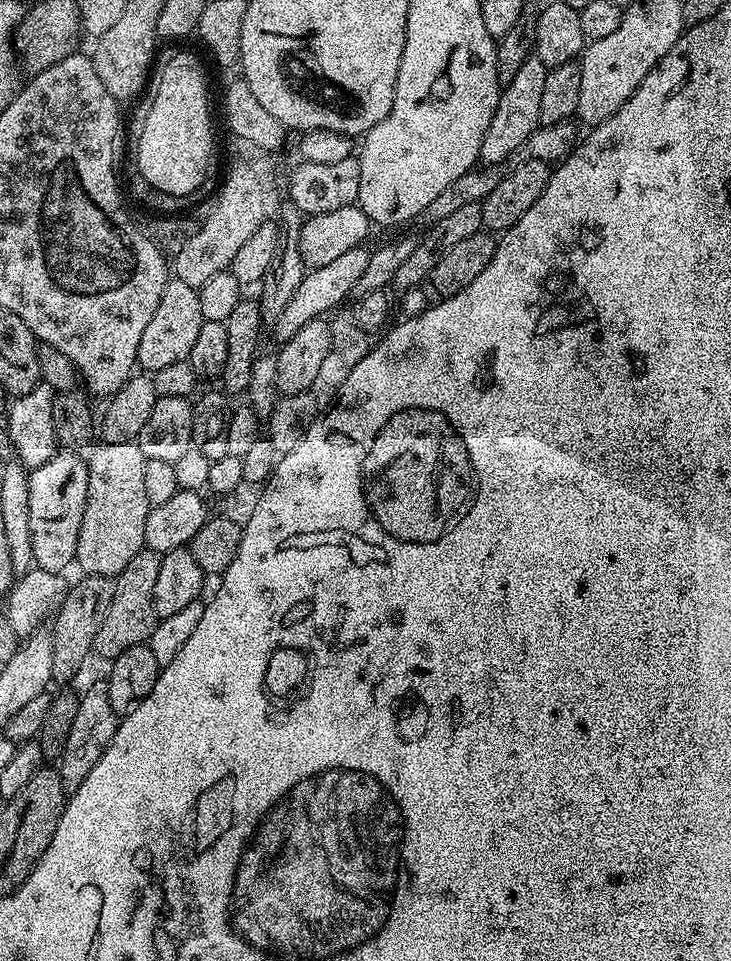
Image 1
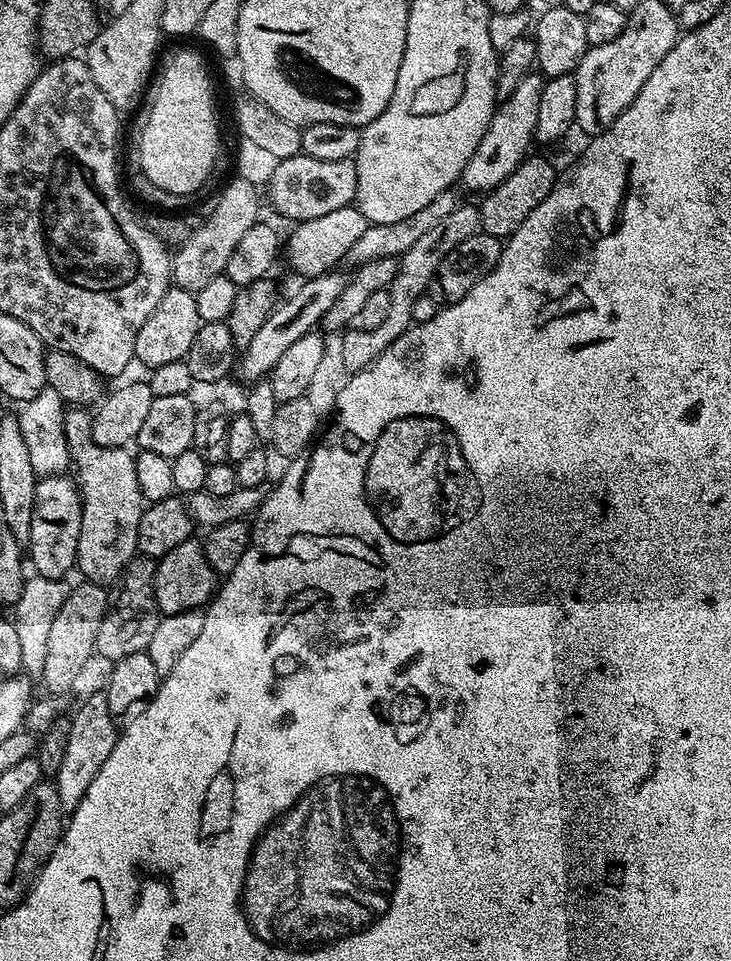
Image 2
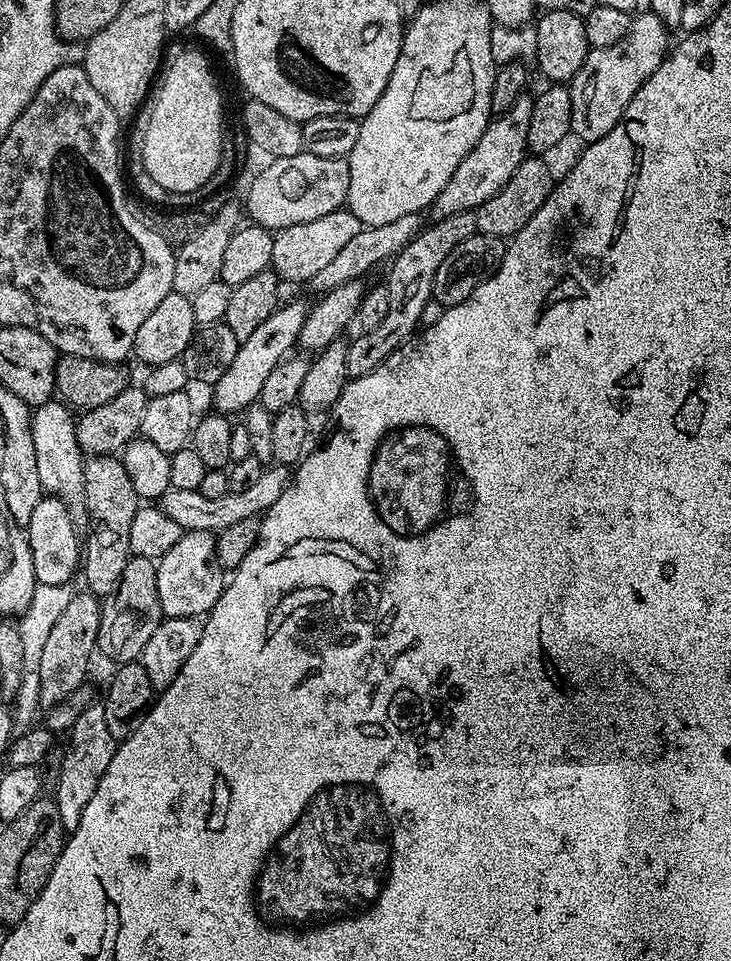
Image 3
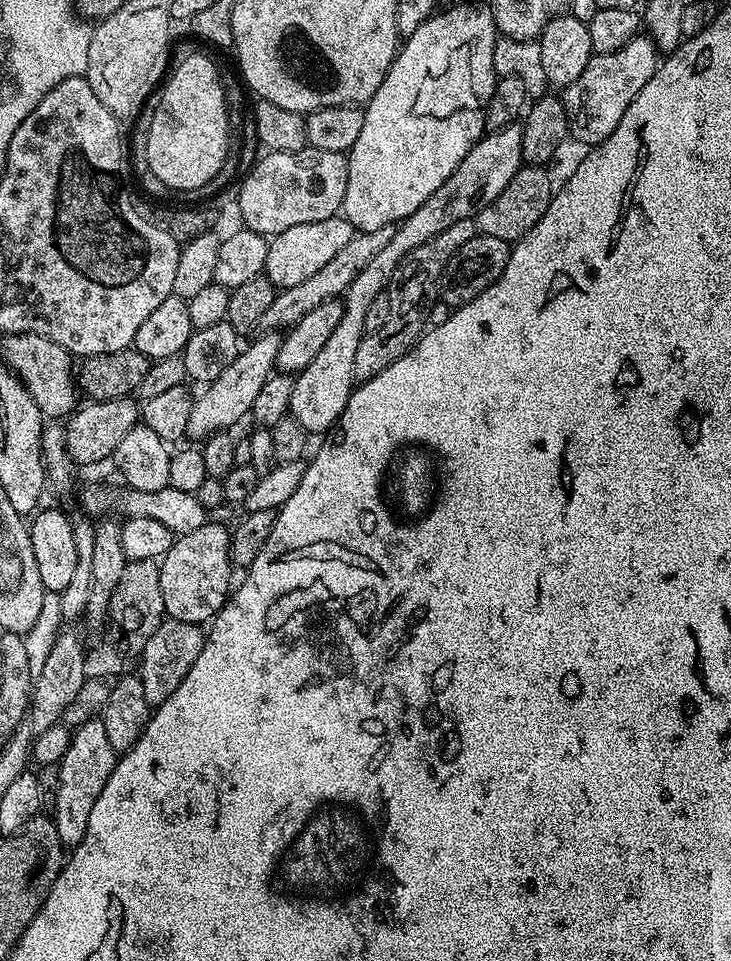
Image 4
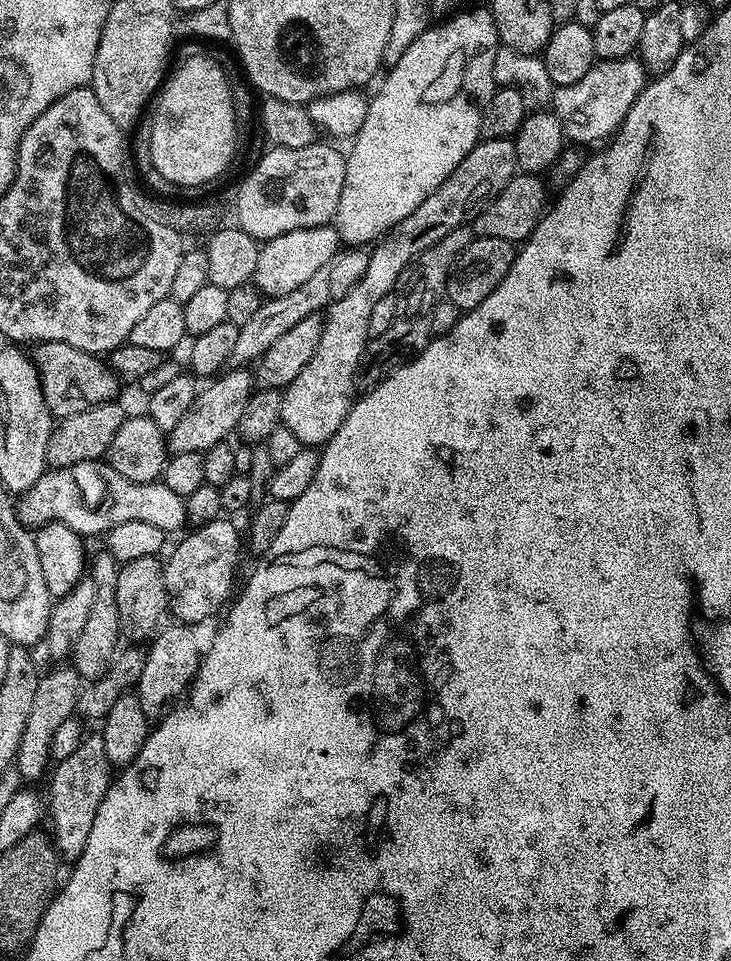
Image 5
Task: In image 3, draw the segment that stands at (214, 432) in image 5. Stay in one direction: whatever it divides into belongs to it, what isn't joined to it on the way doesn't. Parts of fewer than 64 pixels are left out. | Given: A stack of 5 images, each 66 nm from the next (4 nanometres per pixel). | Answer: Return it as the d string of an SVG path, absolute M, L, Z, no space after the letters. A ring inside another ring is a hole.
M300 300L281 303L262 326L257 326L250 333L250 338L241 340L238 354L234 354L234 363L228 367L226 374L218 378L218 382L211 389L212 396L216 399L215 411L220 414L243 413L251 404L259 401L262 394L262 385L266 377L273 372L274 366L282 362L297 347L302 330L302 322L306 322L309 305ZM293 347L293 348L292 348ZM292 348L292 349L291 349Z

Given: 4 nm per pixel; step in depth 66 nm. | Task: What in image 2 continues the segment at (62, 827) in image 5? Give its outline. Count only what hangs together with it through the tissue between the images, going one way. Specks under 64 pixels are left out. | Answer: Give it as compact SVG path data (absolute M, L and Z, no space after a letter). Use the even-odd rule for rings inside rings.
M103 691L88 696L71 713L68 726L68 737L66 738L66 755L62 758L62 770L54 777L54 783L58 790L58 798L66 810L71 810L82 802L86 790L90 790L90 782L102 770L106 758L110 758L110 750L114 750L118 725L112 719L107 695Z

